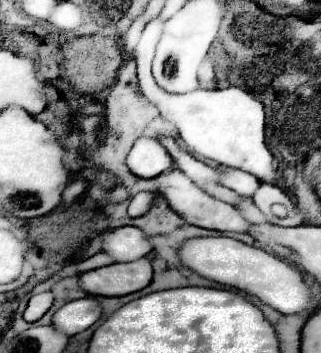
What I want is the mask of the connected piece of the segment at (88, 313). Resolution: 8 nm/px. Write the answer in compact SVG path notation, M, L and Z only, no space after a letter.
M83 297L77 301L65 303L53 313L51 325L63 335L71 337L89 329L101 317L101 305L95 297Z

